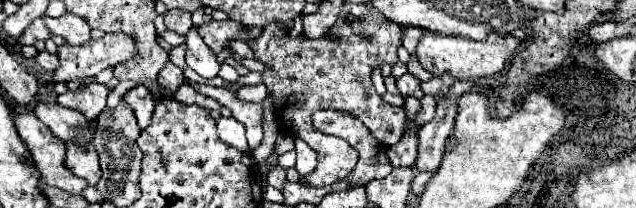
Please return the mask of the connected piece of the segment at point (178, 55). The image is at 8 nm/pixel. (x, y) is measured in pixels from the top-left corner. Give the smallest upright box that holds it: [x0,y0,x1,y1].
[169,44,187,70]

